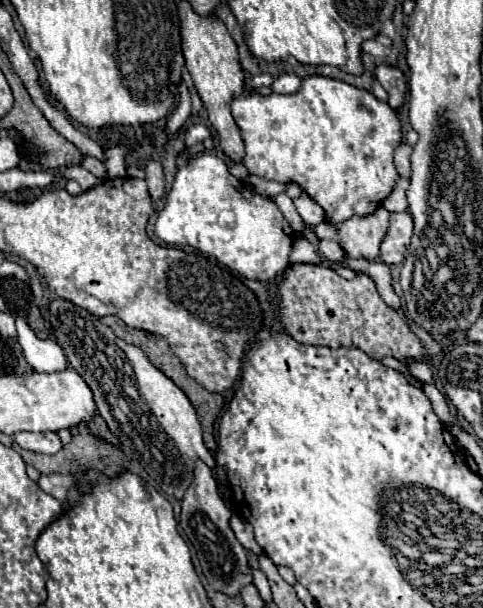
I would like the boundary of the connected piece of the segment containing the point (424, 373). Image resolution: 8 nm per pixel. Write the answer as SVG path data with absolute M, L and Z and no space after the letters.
M408 361L408 365L406 365L408 369L410 369L410 373L416 377L416 379L420 379L422 383L434 383L434 377L432 377L432 371L430 371L430 367L426 365L426 363L418 363L418 361Z

